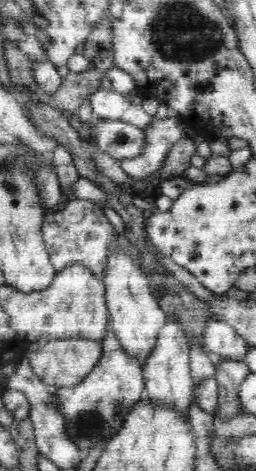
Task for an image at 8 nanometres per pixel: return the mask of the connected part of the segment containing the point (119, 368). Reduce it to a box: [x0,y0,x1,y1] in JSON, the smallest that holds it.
[52,321,145,454]

